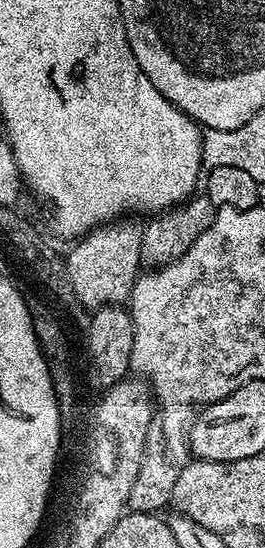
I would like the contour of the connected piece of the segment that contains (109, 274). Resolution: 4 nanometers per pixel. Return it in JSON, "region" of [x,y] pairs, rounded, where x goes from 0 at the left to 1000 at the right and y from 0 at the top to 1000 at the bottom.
{"region":[[[449,401],[408,405],[396,412],[366,412],[336,427],[298,432],[268,447],[283,449],[268,453],[264,465],[245,465],[249,509],[264,513],[272,533],[302,547],[309,558],[328,562],[442,558],[487,546],[536,485],[536,412],[491,403],[506,401]]]}

